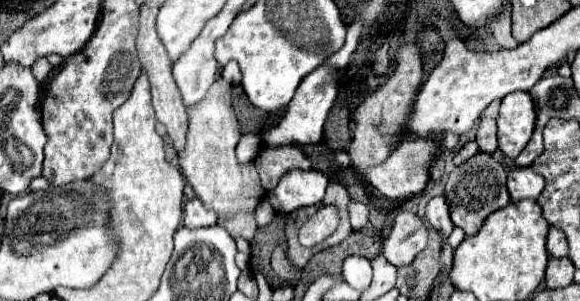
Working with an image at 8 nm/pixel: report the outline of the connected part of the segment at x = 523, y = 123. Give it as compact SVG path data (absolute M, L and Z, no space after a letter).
M513 92L503 98L497 118L499 150L507 158L517 158L527 146L535 128L535 104L529 92Z

